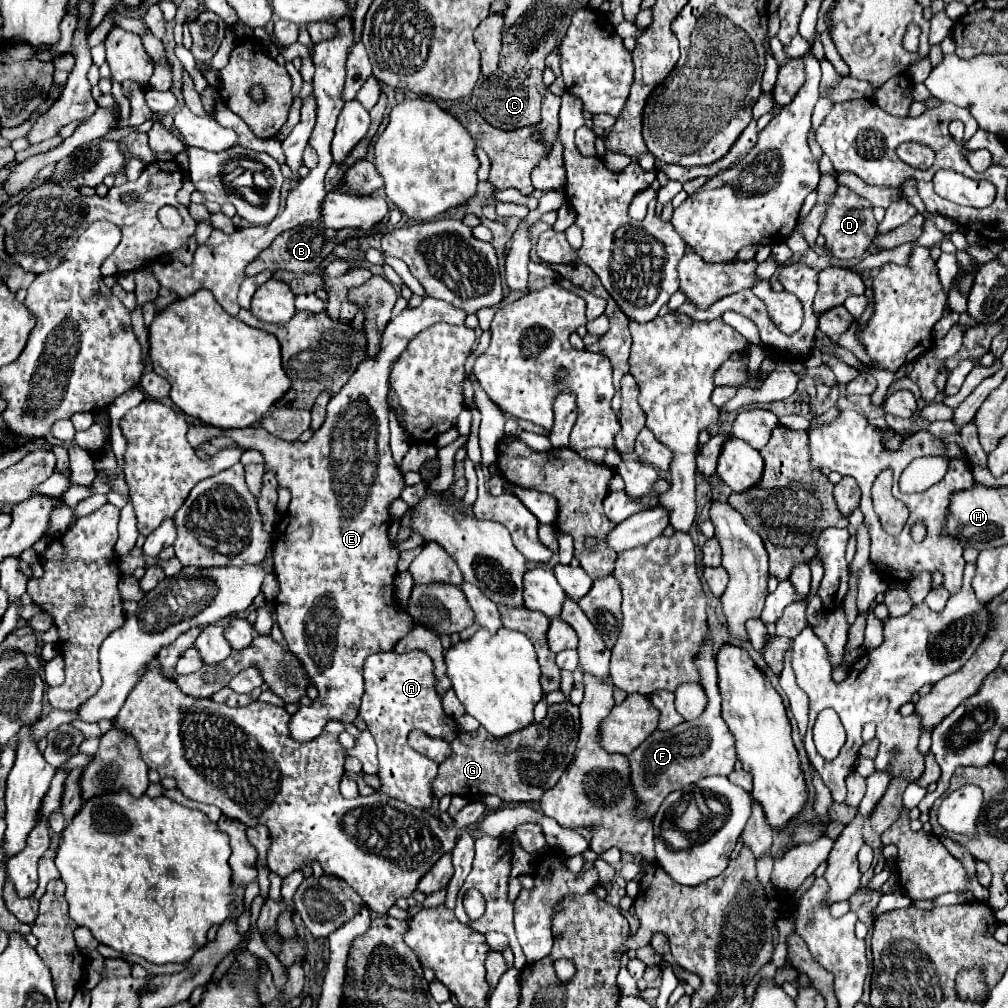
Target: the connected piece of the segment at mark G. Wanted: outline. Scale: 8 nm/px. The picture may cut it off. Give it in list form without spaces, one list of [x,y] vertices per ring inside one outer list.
[[[566,702],[550,706],[542,724],[530,724],[504,740],[492,742],[488,732],[480,726],[474,734],[466,734],[470,740],[462,740],[458,736],[450,742],[452,754],[440,764],[438,776],[432,780],[432,794],[436,798],[442,798],[444,794],[460,794],[466,798],[498,794],[508,804],[540,800],[540,796],[560,780],[562,772],[570,764],[578,740],[578,730],[578,706]]]

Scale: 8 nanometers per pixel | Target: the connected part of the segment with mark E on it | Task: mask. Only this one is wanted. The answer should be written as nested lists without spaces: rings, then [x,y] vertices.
[[[424,298],[418,308],[404,308],[392,322],[388,322],[382,334],[380,354],[372,360],[366,358],[348,384],[332,396],[328,402],[328,414],[322,428],[308,442],[284,442],[264,428],[244,428],[244,430],[216,430],[212,426],[192,426],[188,430],[188,442],[198,448],[214,436],[228,436],[238,446],[256,448],[266,458],[266,470],[274,470],[280,486],[292,492],[288,514],[284,514],[272,532],[272,558],[274,574],[280,584],[280,594],[276,598],[276,622],[288,642],[288,648],[300,658],[308,676],[314,680],[320,696],[310,708],[300,708],[292,714],[290,736],[300,742],[308,742],[322,734],[322,728],[330,718],[354,722],[360,710],[360,698],[364,694],[362,664],[366,656],[376,652],[392,650],[396,640],[404,638],[412,630],[412,618],[394,600],[394,578],[398,574],[398,550],[390,546],[388,526],[390,526],[390,504],[400,498],[404,488],[404,478],[396,468],[390,452],[390,430],[388,430],[388,374],[390,362],[404,352],[408,342],[424,328],[446,322],[464,324],[466,312],[444,304],[436,298]]]

